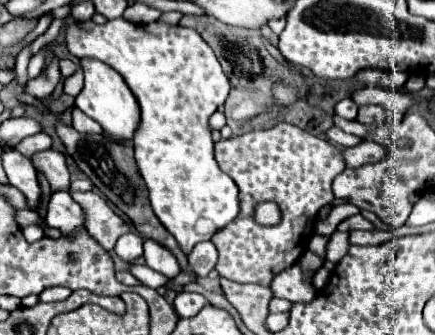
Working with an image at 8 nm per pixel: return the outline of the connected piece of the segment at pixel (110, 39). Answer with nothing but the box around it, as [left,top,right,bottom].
[66,18,240,254]

